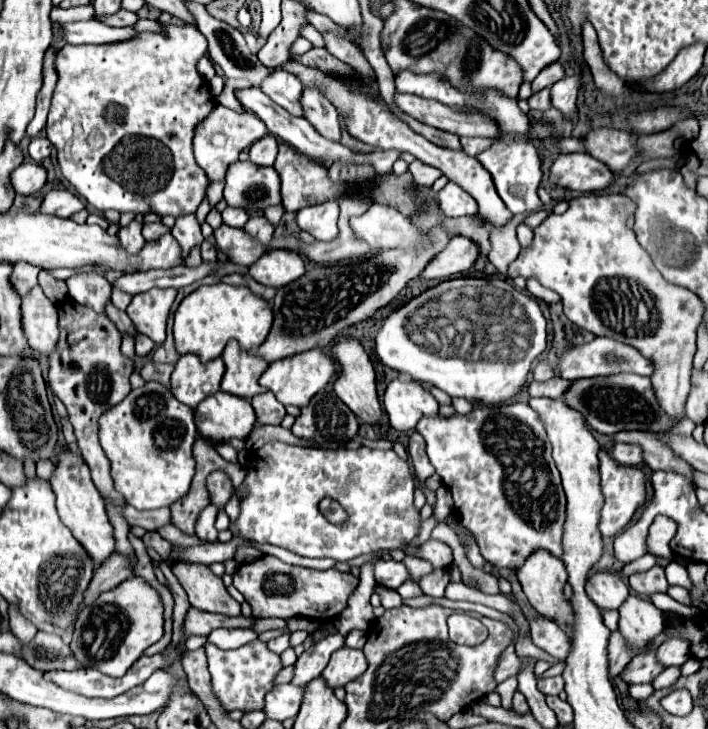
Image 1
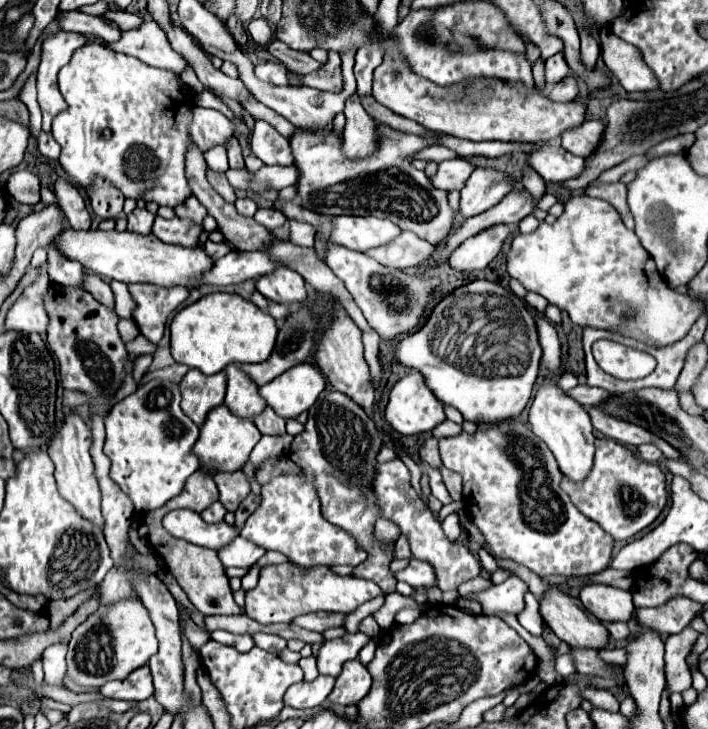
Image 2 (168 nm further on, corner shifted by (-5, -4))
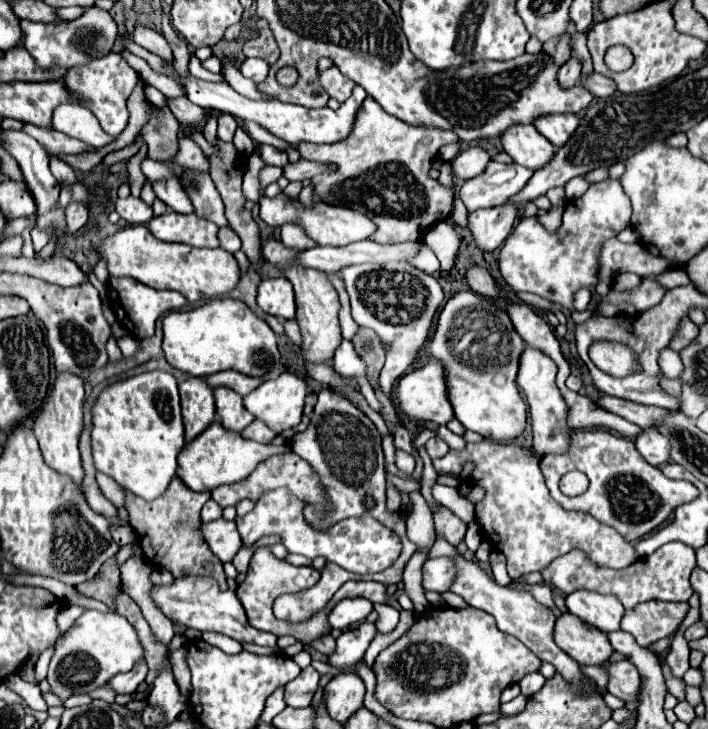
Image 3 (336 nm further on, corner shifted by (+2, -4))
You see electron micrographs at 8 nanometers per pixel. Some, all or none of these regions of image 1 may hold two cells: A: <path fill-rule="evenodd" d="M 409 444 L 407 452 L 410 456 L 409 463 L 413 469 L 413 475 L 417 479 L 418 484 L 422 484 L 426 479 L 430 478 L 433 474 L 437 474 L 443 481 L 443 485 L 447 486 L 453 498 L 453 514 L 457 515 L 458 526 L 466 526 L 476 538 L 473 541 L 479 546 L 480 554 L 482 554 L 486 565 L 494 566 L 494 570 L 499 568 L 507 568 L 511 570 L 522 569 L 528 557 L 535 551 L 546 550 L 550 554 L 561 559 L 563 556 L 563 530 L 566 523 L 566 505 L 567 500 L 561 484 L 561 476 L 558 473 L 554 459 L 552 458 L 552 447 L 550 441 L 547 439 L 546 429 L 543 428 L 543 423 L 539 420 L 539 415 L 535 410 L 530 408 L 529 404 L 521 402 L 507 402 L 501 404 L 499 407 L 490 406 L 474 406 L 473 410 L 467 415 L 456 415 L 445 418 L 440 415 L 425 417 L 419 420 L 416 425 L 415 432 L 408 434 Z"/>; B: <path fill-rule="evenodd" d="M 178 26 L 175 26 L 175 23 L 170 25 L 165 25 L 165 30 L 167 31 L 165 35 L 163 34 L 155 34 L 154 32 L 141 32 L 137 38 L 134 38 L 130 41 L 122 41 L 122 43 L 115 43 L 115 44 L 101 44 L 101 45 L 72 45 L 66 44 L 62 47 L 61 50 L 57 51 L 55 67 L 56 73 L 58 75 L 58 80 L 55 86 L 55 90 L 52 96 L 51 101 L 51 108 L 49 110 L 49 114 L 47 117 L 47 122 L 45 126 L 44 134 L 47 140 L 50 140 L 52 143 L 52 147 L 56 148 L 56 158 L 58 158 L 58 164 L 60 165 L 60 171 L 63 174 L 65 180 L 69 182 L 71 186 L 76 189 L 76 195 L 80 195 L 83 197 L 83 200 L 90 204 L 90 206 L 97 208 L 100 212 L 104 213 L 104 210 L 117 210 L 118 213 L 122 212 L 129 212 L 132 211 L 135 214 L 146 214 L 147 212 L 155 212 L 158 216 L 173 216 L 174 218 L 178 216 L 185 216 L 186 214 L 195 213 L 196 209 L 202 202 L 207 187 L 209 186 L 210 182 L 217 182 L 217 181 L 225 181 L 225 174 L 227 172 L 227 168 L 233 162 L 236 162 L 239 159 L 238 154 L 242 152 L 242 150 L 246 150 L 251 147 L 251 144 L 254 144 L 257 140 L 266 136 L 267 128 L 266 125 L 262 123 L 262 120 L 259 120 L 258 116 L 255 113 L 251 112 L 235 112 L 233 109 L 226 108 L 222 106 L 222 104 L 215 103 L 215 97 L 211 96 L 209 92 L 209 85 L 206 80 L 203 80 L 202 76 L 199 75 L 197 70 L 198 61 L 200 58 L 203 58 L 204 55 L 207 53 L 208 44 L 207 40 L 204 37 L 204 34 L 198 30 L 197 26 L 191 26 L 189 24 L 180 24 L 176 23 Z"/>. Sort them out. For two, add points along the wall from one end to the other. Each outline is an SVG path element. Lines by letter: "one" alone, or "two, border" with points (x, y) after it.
A: two, border (415, 431), (423, 437), (427, 458), (435, 472)
B: two, border (214, 102), (212, 110), (195, 127), (192, 138), (193, 156), (197, 165), (210, 181)

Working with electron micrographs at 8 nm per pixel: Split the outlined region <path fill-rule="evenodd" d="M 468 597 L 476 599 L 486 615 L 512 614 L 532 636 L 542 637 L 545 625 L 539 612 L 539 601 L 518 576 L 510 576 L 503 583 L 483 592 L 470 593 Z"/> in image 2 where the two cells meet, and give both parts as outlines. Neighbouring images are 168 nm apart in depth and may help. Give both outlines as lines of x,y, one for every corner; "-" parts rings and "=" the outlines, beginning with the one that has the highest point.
515,575
483,592
470,593
468,597
476,599
486,615
498,616
499,613
506,613
516,617
525,610
524,597
527,591
527,584
=
530,591
525,593
524,600
526,602
525,610
516,618
519,624
532,636
542,637
541,634
544,632
545,625
539,612
539,601

